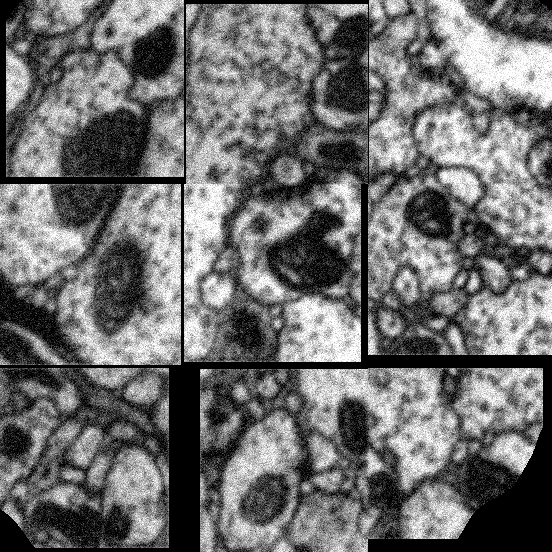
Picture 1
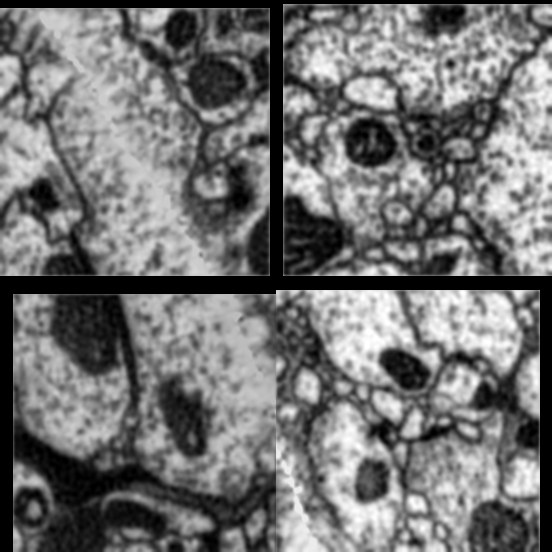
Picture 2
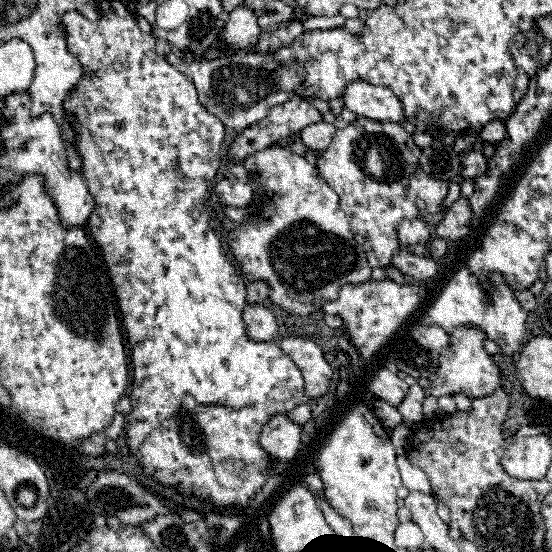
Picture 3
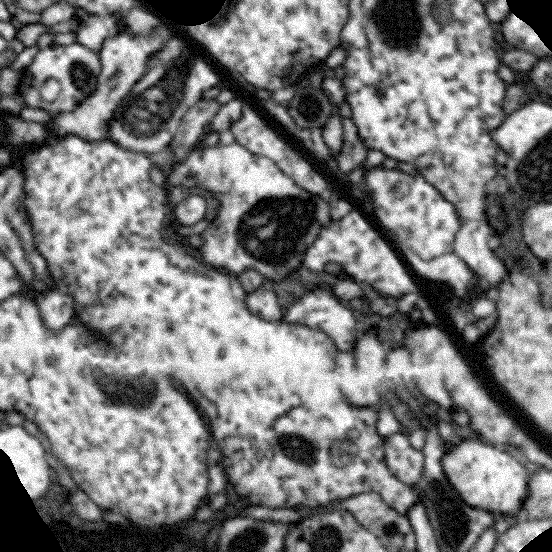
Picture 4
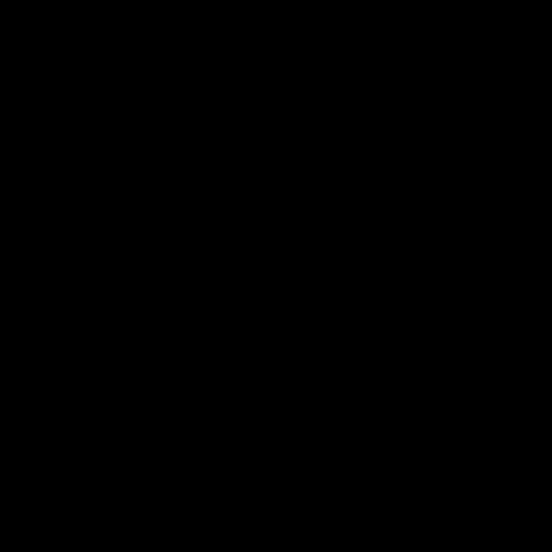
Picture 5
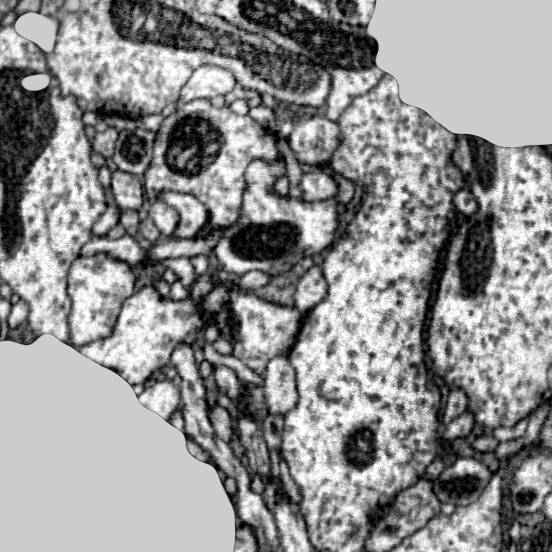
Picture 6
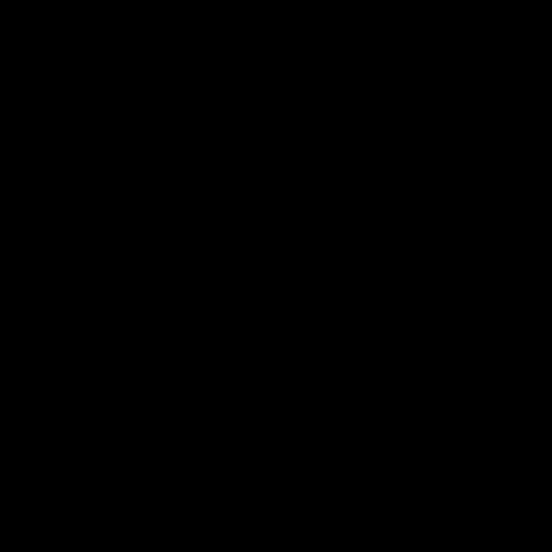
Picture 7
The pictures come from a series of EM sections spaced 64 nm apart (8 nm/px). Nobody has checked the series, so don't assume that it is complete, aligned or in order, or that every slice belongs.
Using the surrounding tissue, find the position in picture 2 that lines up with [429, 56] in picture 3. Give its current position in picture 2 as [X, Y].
[419, 44]

